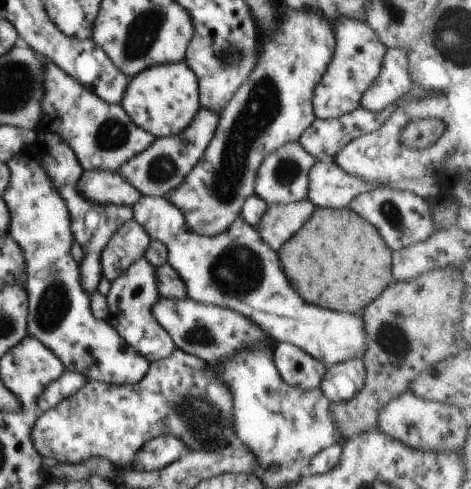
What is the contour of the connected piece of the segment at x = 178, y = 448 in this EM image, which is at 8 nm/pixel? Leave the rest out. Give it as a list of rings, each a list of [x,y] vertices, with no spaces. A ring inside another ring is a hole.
[[[157,435],[142,446],[138,458],[134,458],[134,468],[138,470],[162,470],[164,466],[176,462],[187,451],[186,444],[174,436]]]

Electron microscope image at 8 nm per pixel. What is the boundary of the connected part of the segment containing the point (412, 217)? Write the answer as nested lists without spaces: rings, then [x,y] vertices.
[[[392,186],[378,188],[372,192],[360,194],[350,202],[349,207],[358,216],[362,216],[366,222],[376,226],[376,230],[382,236],[382,240],[386,242],[386,246],[394,252],[398,252],[400,248],[418,244],[418,242],[426,242],[430,238],[430,234],[434,234],[432,218],[436,218],[436,216],[430,216],[432,212],[430,212],[429,200],[412,191],[394,189]]]

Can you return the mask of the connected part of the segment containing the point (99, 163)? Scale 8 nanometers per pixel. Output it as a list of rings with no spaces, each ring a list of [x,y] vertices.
[[[42,59],[46,70],[44,96],[40,100],[46,120],[44,125],[52,133],[59,134],[72,148],[83,170],[117,171],[124,162],[146,150],[156,140],[150,132],[132,122],[121,103],[110,104],[98,98],[86,86],[62,72],[54,62]]]

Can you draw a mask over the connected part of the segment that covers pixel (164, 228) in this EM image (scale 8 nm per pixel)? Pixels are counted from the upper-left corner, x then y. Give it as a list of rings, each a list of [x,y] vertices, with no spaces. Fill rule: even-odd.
[[[141,195],[131,210],[132,218],[145,228],[149,237],[166,245],[167,263],[178,272],[178,276],[186,284],[188,299],[232,309],[258,324],[274,341],[297,346],[326,367],[352,360],[352,358],[363,360],[364,354],[366,354],[366,332],[364,332],[362,316],[356,318],[352,314],[340,314],[340,312],[334,314],[332,310],[324,310],[324,308],[306,304],[294,292],[288,278],[284,276],[278,253],[261,239],[256,227],[244,222],[244,218],[238,216],[226,232],[210,237],[199,235],[190,229],[184,214],[168,198]]]

